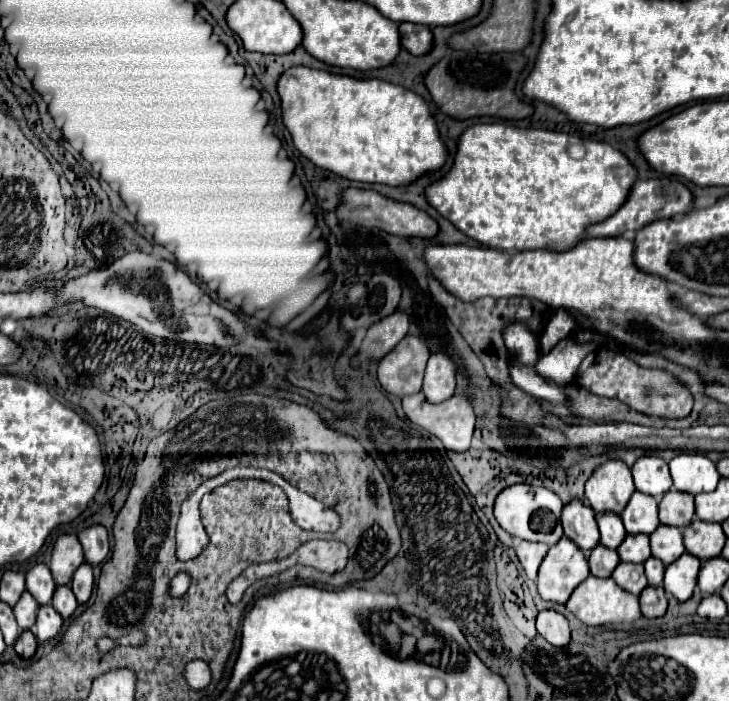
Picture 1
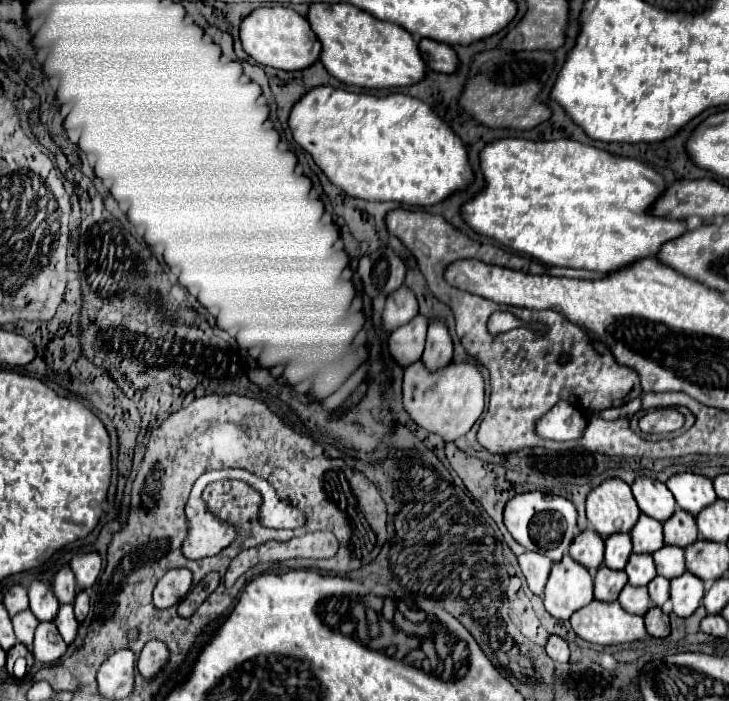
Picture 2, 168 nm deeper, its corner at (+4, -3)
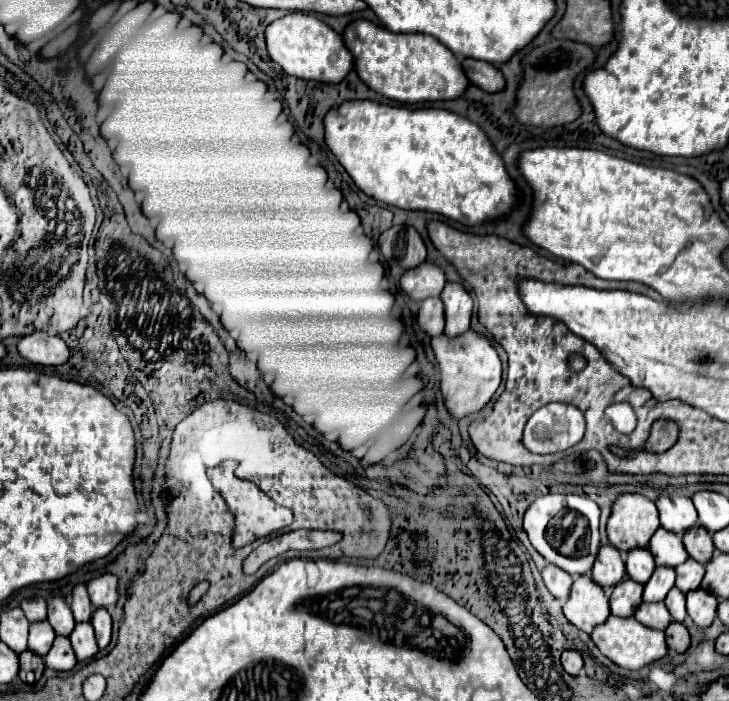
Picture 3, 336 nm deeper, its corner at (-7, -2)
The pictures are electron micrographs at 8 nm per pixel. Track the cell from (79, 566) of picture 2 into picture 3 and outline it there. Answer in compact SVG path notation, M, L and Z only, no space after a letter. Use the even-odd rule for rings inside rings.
M102 575L88 583L88 595L94 609L108 609L118 603L118 579L114 575Z

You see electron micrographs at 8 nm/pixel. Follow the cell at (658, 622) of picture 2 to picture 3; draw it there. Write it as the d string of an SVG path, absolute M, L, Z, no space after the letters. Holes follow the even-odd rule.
M670 623L670 627L666 629L666 643L672 651L676 653L684 653L690 647L690 633L682 623Z

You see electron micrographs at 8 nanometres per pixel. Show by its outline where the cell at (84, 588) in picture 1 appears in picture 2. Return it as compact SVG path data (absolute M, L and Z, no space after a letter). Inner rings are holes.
M77 592L77 598L73 602L73 608L75 608L75 616L79 622L83 622L83 618L87 616L87 610L89 610L89 596L87 592Z

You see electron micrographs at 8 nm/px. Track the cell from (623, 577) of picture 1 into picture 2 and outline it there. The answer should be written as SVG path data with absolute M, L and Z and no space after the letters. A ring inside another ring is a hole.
M625 586L619 594L619 604L629 610L631 614L639 614L643 616L649 608L651 608L651 600L649 600L649 594L647 594L647 588L641 586L641 588L633 588L633 586Z

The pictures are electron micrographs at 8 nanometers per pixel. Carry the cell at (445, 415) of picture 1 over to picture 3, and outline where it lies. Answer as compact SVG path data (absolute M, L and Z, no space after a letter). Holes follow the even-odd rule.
M468 329L456 337L442 333L440 337L432 339L432 349L436 355L436 365L440 369L440 391L446 399L448 411L456 419L462 419L470 413L480 413L502 381L502 363L492 339L474 329Z

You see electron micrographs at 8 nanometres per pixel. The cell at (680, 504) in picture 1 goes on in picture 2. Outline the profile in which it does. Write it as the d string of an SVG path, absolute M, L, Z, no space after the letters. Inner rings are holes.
M675 510L673 518L667 518L663 522L663 536L665 544L675 546L687 546L697 540L697 526L695 518L691 514L685 514L685 510Z

